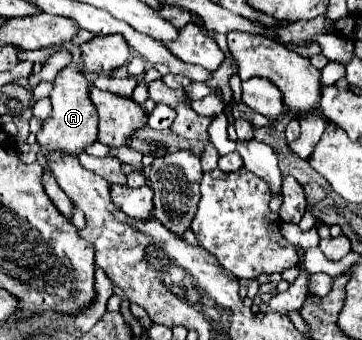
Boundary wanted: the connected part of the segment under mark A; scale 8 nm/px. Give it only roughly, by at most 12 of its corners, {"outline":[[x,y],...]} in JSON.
{"outline":[[65,66],[37,134],[37,162],[79,156],[97,142],[97,110],[83,70]]}

